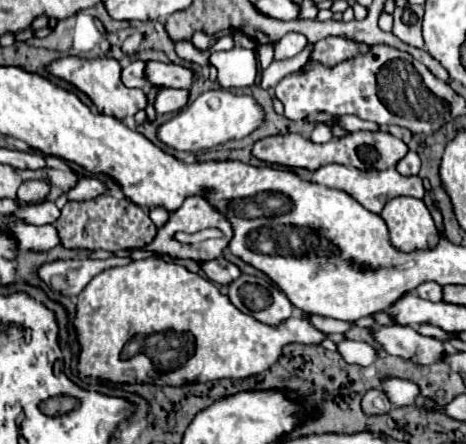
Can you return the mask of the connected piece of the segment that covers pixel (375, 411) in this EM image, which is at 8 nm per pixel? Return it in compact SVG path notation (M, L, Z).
M373 388L373 390L365 392L365 396L361 400L361 410L367 416L381 416L391 410L391 404L383 392L377 392L377 388Z

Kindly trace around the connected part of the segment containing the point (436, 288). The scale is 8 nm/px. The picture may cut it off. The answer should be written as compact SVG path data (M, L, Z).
M425 282L421 286L417 286L415 290L421 298L429 298L431 302L441 302L441 286L435 282Z

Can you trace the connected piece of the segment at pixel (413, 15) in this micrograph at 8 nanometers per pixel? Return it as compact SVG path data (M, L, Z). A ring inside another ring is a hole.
M397 6L393 16L395 16L393 34L409 46L423 48L423 38L421 38L423 10L421 10L421 6L405 6L405 8Z

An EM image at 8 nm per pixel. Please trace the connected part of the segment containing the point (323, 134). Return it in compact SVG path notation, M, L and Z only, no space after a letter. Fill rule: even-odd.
M317 124L315 130L313 130L311 136L309 136L309 140L315 142L315 144L325 144L325 142L329 142L331 138L333 138L333 136L331 136L331 130L329 130L329 126L325 126L325 124Z

